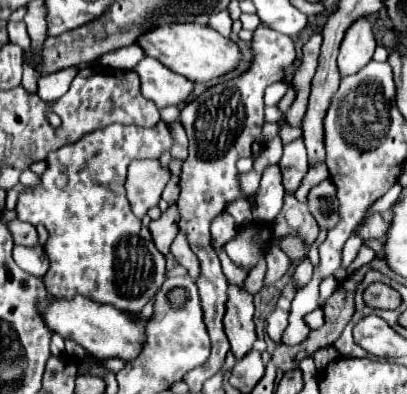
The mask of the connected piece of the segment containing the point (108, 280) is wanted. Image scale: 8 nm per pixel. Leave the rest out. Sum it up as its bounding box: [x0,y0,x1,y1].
[17,122,171,314]

